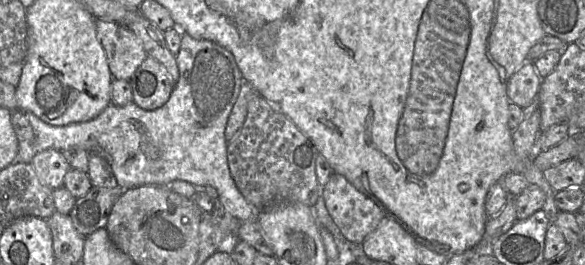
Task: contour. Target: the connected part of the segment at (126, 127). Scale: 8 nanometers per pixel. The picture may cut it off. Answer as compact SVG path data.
M182 33L176 62L179 79L169 100L155 110L142 109L133 101L125 106L110 103L94 119L64 126L49 125L26 111L34 130L33 148L41 152L79 147L96 154L109 163L122 189L169 186L175 180L189 182L197 189L213 186L226 212L241 222L255 220L256 213L237 188L227 160L225 129L243 84L236 61L220 45Z

